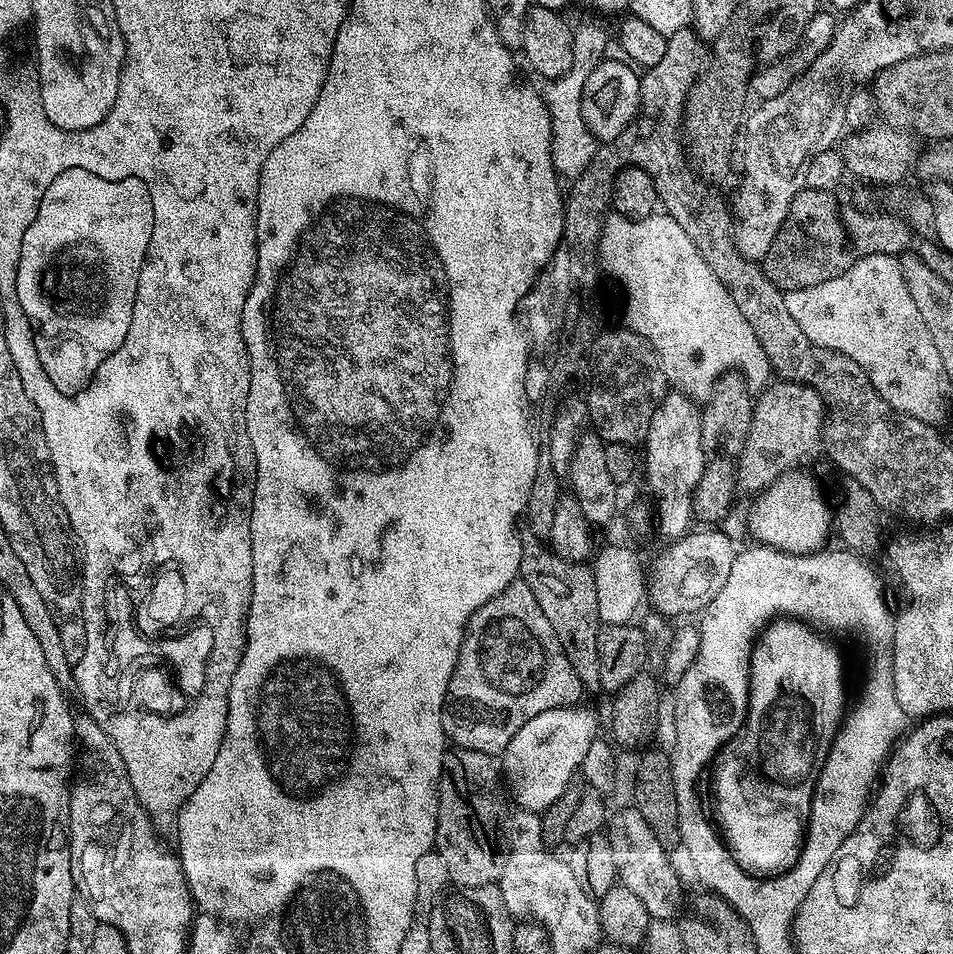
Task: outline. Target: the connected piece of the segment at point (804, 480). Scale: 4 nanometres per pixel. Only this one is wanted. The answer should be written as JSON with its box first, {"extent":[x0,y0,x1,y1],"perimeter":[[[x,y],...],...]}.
{"extent":[748,468,834,556],"perimeter":[[[791,468],[762,490],[755,500],[748,516],[748,528],[755,543],[796,556],[812,555],[827,545],[834,516],[817,480],[810,473],[802,468]]]}

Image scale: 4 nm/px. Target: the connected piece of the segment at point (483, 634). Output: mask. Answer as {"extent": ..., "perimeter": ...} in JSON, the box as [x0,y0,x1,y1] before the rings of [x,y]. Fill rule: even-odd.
{"extent":[444,578,582,758],"perimeter":[[[518,578],[468,619],[458,662],[444,699],[444,734],[455,747],[478,750],[496,758],[504,753],[510,740],[526,722],[546,710],[579,705],[582,700],[580,692],[580,679],[574,674],[574,666],[570,666],[570,658],[566,658],[562,650],[562,642],[558,642],[554,626],[550,626],[546,614],[542,614],[542,606],[538,606],[530,586]]]}

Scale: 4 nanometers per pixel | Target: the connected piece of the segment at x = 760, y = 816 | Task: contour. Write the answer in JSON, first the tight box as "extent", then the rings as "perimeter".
{"extent":[712,744,798,878],"perimeter":[[[734,744],[730,750],[721,748],[714,757],[714,767],[712,772],[712,784],[716,787],[716,816],[714,812],[714,824],[718,829],[727,849],[732,853],[732,857],[738,862],[738,866],[742,866],[744,872],[749,872],[752,876],[761,878],[771,878],[781,876],[784,872],[788,872],[798,862],[798,858],[792,860],[792,834],[798,834],[798,822],[796,816],[792,816],[792,812],[776,812],[782,810],[782,806],[778,806],[778,802],[774,804],[774,798],[770,800],[770,790],[766,788],[758,788],[750,776],[752,774],[744,774],[742,772],[742,762],[738,760],[738,744]]]}

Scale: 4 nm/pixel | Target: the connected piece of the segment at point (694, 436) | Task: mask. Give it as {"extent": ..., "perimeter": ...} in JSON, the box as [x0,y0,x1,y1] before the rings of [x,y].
{"extent":[642,390,706,524],"perimeter":[[[672,390],[665,395],[664,400],[654,410],[654,418],[650,418],[650,430],[642,445],[642,472],[648,475],[648,488],[656,495],[656,508],[660,516],[668,524],[680,524],[684,515],[689,515],[692,507],[692,495],[698,484],[698,478],[702,478],[702,470],[706,463],[706,449],[702,438],[702,426],[700,425],[701,409],[692,396],[680,390]]]}

